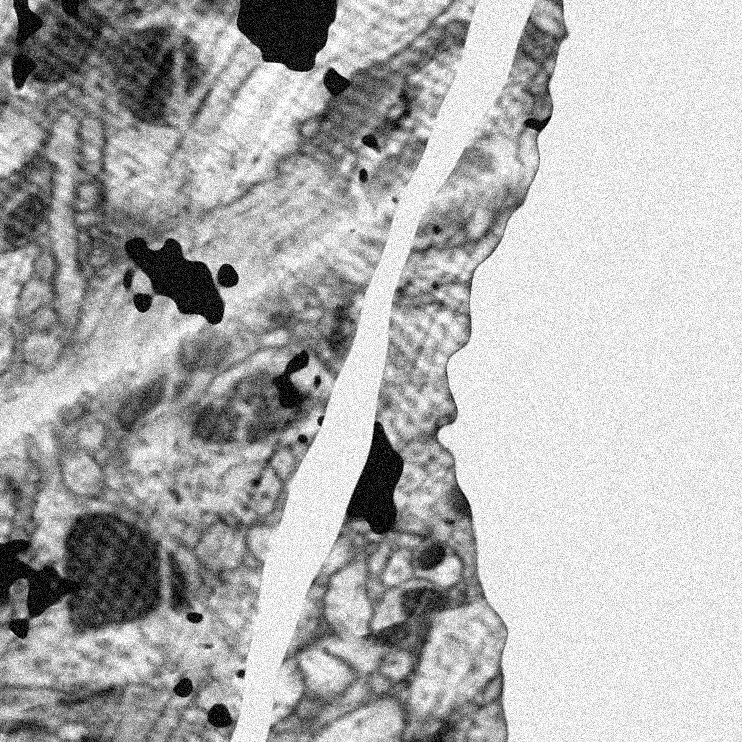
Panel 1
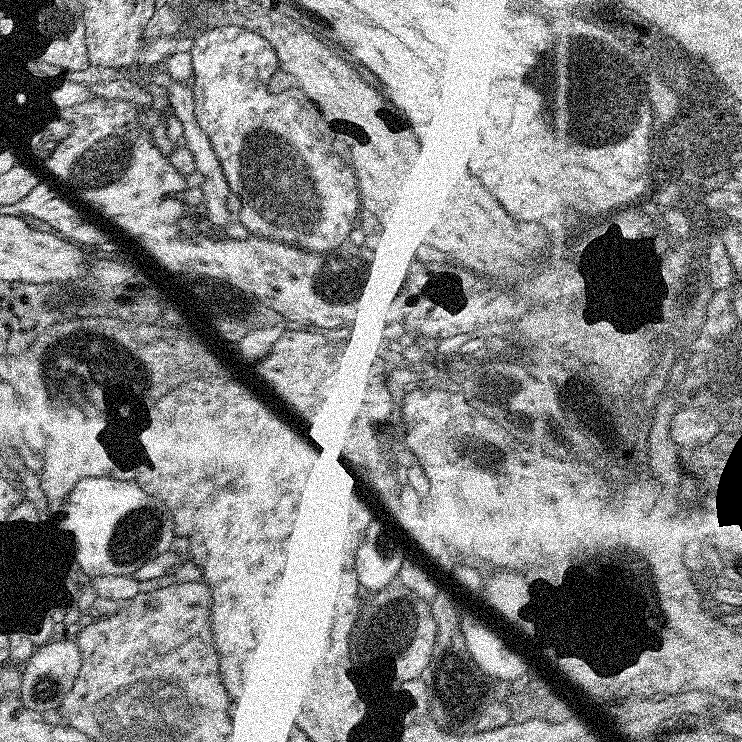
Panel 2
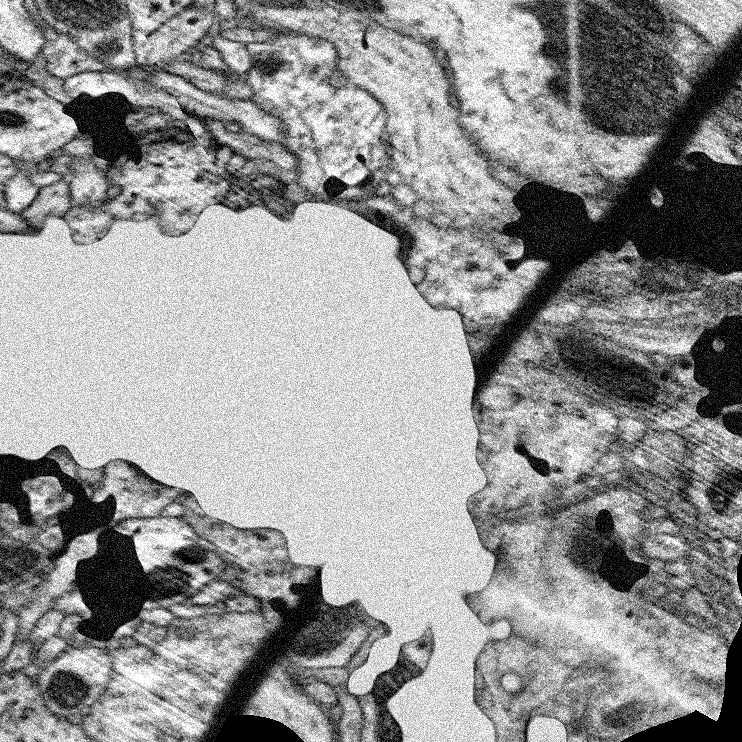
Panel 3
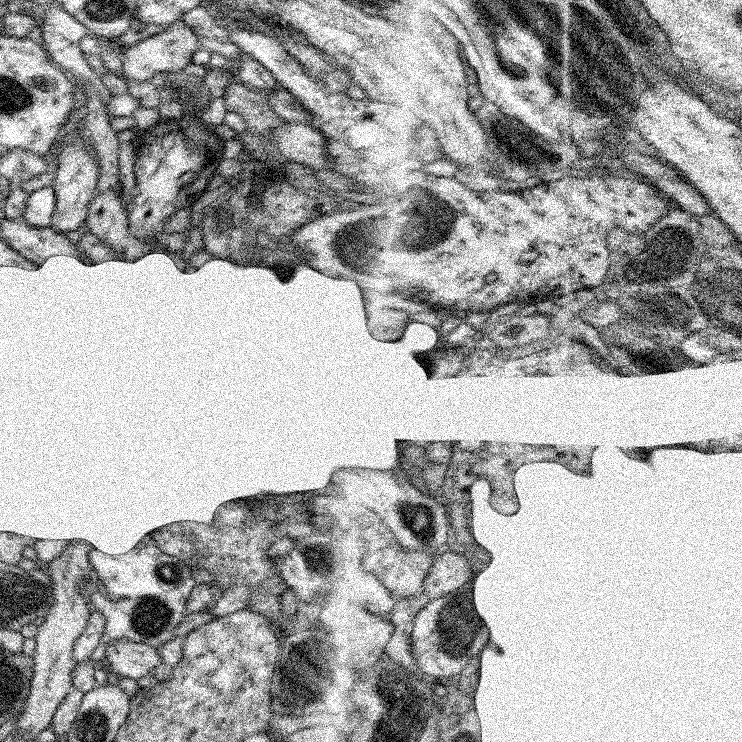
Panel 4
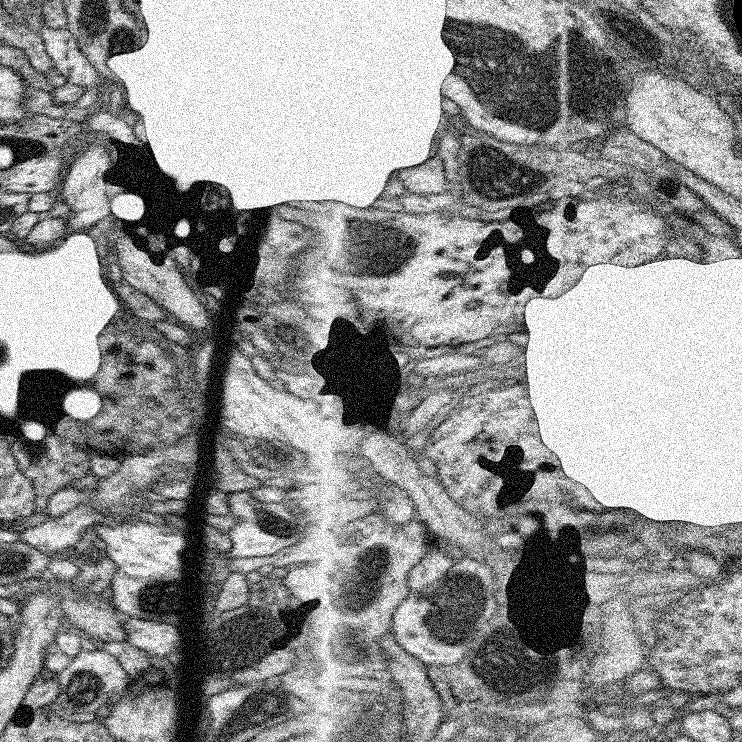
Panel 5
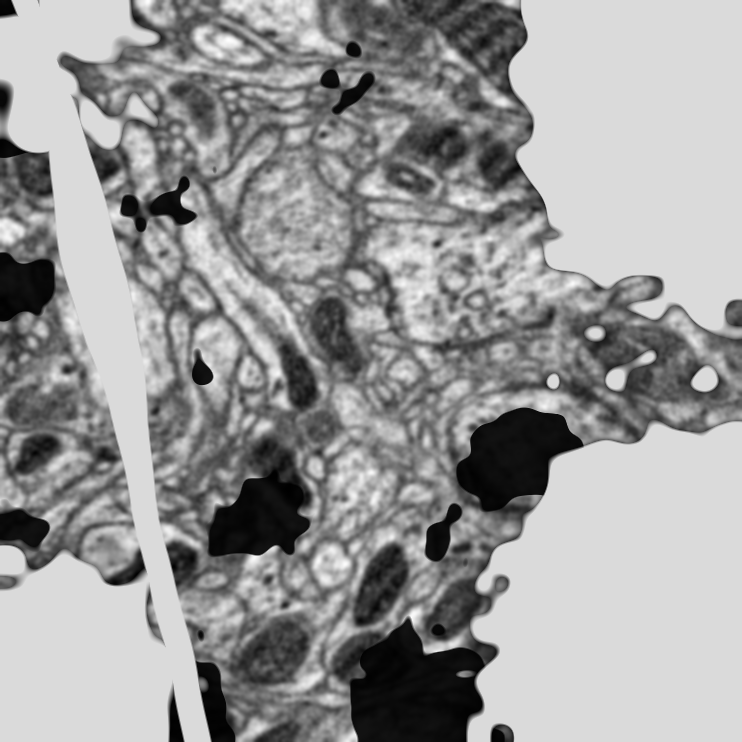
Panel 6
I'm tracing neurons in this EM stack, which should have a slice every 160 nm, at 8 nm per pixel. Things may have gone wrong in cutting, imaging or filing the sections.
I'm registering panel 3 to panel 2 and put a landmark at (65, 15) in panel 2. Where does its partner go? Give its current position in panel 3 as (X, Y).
(110, 9)

